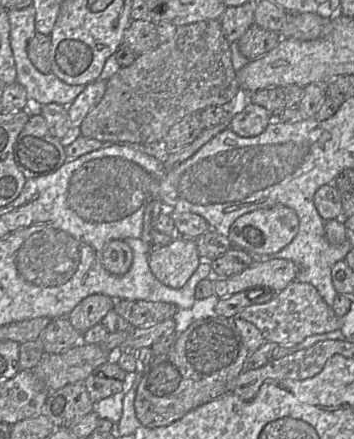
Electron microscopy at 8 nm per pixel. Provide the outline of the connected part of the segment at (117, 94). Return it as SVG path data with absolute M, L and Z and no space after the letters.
M204 20L178 26L174 36L152 51L139 54L128 66L120 67L108 80L101 100L88 112L79 127L79 134L108 144L150 144L163 140L180 119L199 113L210 106L230 102L240 90L232 64L230 42L223 34L219 20Z

